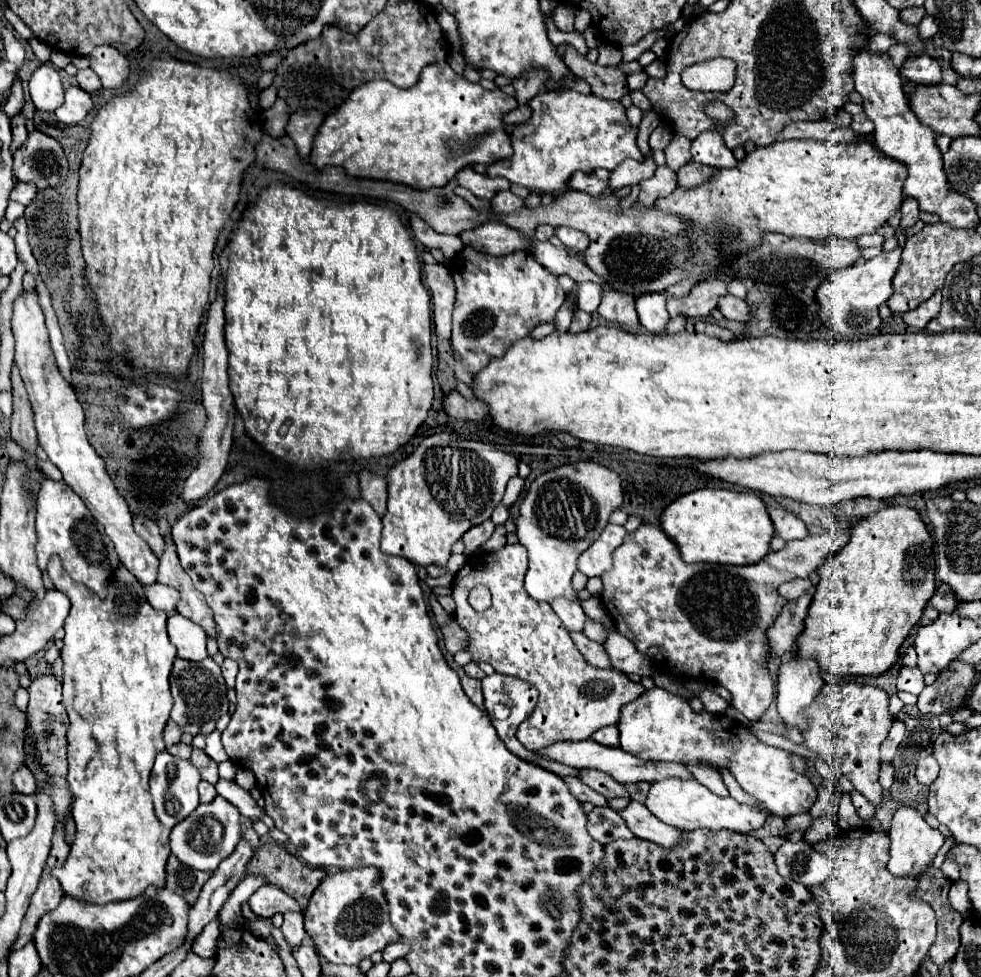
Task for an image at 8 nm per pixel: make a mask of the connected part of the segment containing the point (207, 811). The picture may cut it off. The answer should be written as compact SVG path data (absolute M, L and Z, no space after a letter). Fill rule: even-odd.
M216 797L212 803L208 805L198 805L184 821L180 821L172 833L170 833L170 849L172 855L178 857L180 863L200 869L200 871L214 871L220 861L224 861L236 847L236 843L240 841L240 813L236 811L236 807L232 807L232 803L228 803L222 797ZM212 823L220 823L222 825L222 837L220 841L212 841L212 833L210 833L210 825Z

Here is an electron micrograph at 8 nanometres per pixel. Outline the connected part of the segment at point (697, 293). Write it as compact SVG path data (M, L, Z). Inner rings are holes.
M708 279L704 283L698 283L696 287L690 289L688 295L684 295L684 299L674 299L668 297L666 299L666 307L670 317L676 315L684 315L684 317L708 317L710 311L716 307L718 299L724 297L726 291L726 283L722 279Z

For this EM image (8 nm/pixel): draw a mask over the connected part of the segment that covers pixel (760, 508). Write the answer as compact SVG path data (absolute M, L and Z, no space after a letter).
M698 489L672 501L660 517L662 531L672 537L686 563L750 565L770 551L774 527L760 497L728 489Z

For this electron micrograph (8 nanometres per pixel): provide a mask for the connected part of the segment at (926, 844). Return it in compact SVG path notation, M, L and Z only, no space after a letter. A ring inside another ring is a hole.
M900 807L892 819L892 827L890 827L890 861L888 861L888 871L896 877L912 877L918 879L920 875L924 875L924 871L932 865L936 853L940 851L940 847L944 845L944 837L940 831L932 829L924 817L914 811L912 807Z

